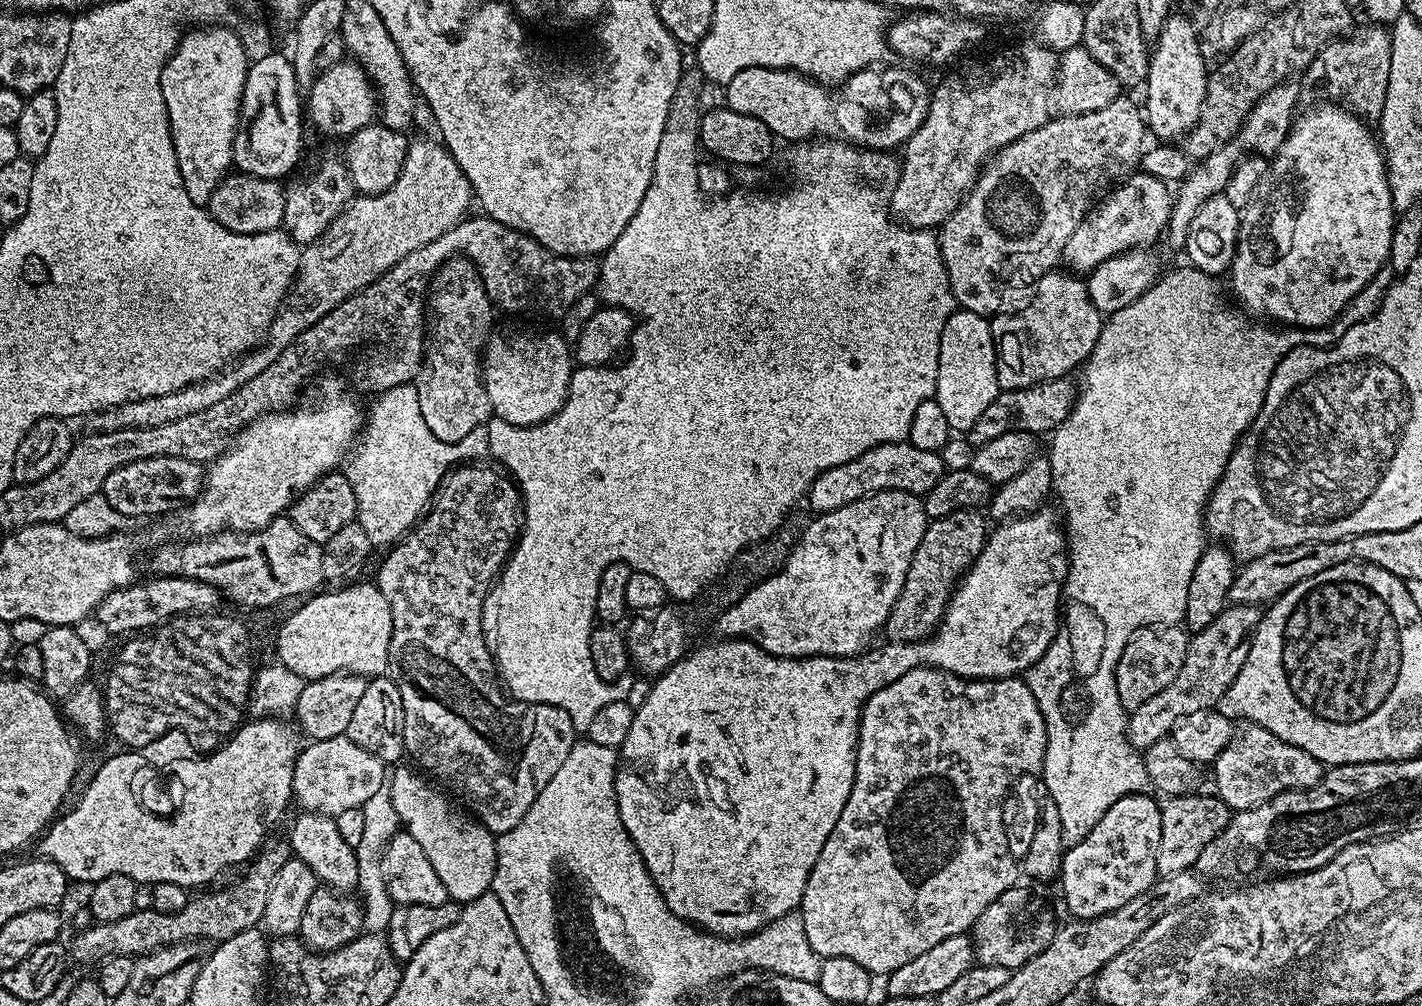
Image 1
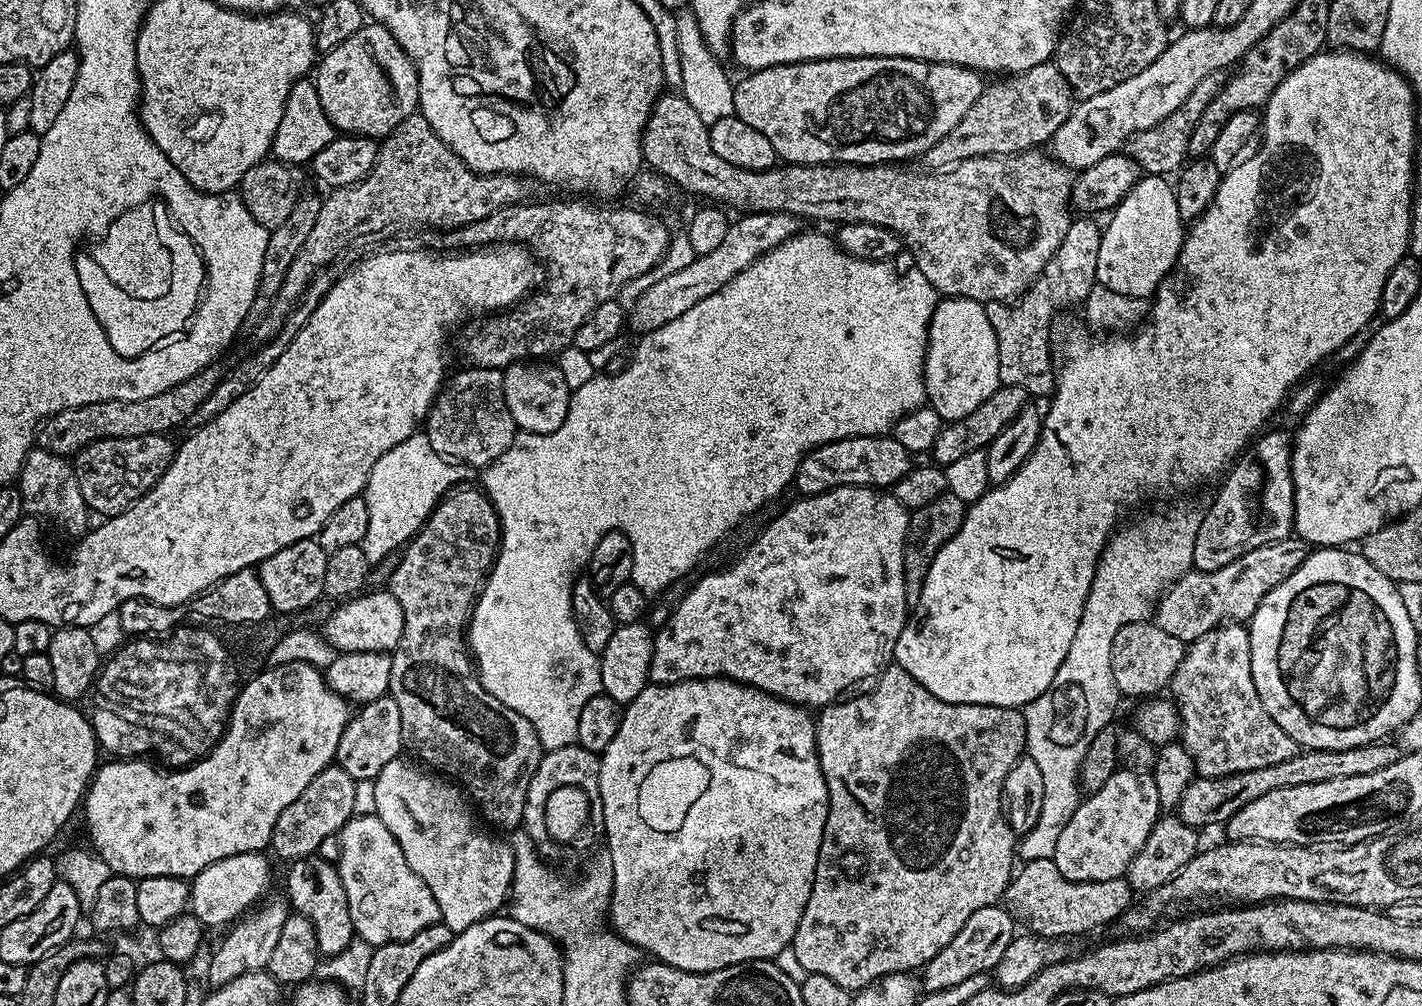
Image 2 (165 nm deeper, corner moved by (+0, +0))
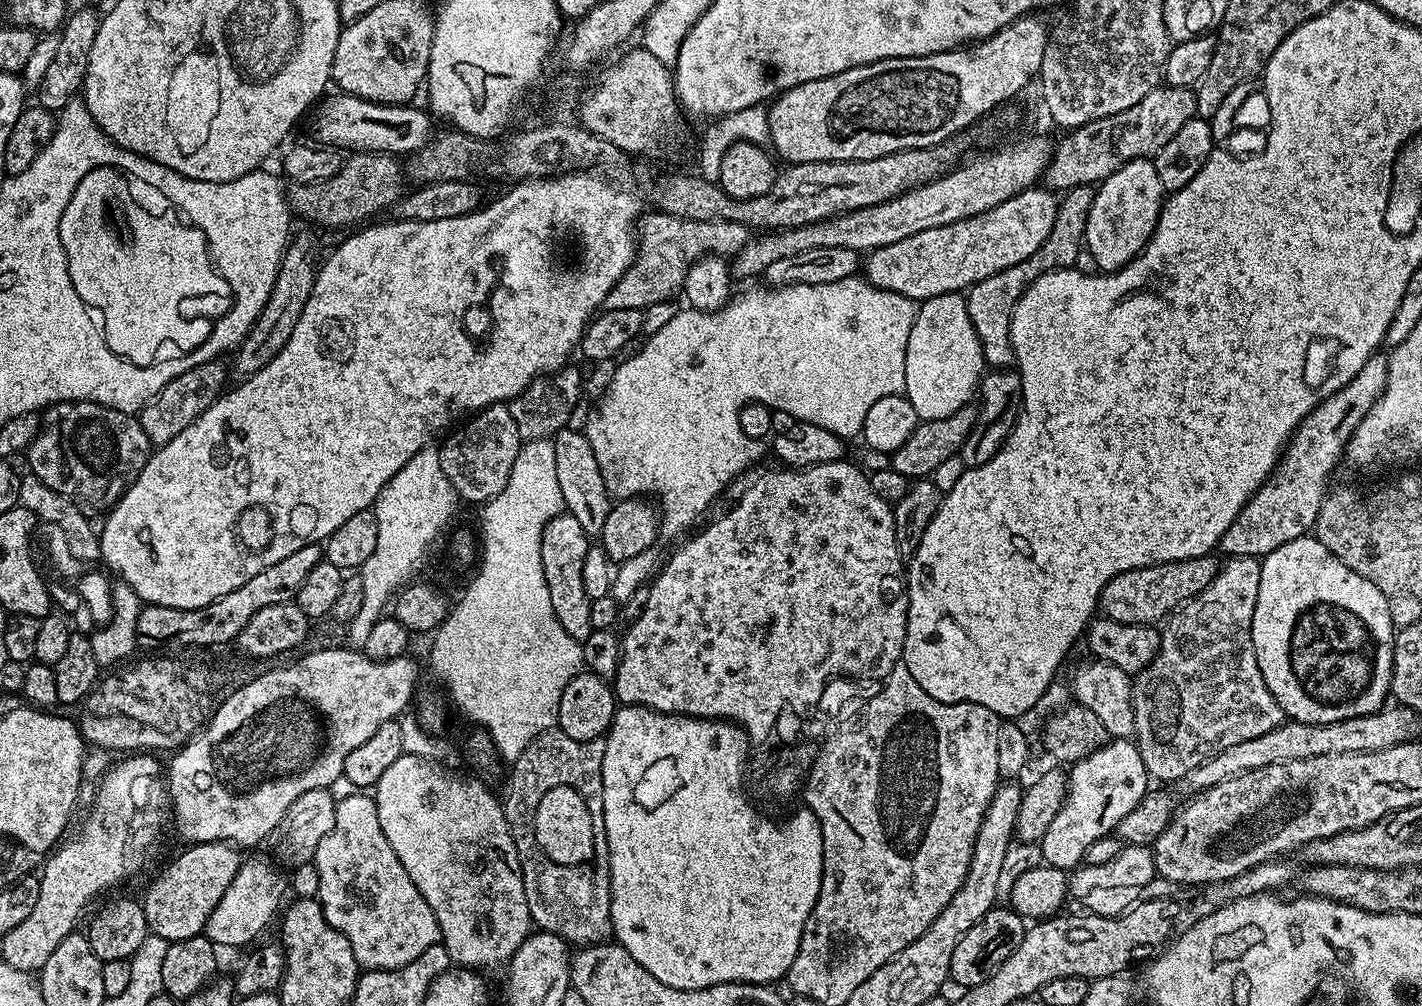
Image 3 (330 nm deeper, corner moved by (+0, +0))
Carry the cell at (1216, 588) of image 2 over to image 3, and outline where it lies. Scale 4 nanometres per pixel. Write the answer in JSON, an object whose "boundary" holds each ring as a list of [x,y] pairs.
{"boundary":[[[1215,555],[1199,556],[1193,560],[1175,560],[1145,568],[1120,572],[1107,586],[1100,590],[1098,608],[1103,615],[1114,622],[1127,624],[1159,625],[1172,615],[1180,605],[1192,600],[1215,578],[1218,560]]]}

